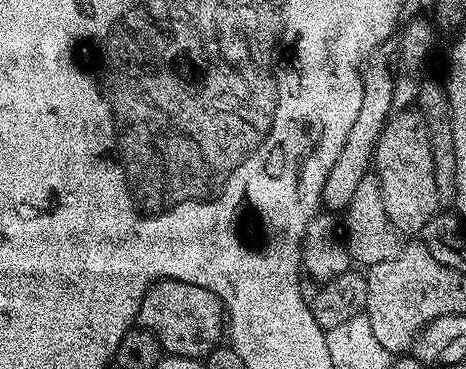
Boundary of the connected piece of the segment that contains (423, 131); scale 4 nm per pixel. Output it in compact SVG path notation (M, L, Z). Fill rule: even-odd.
M418 110L395 111L386 121L380 138L374 144L373 171L380 182L380 190L384 198L384 208L391 224L399 233L421 233L423 226L428 223L440 210L438 204L438 180L434 177L434 152L430 149L430 132L426 129L426 120Z

